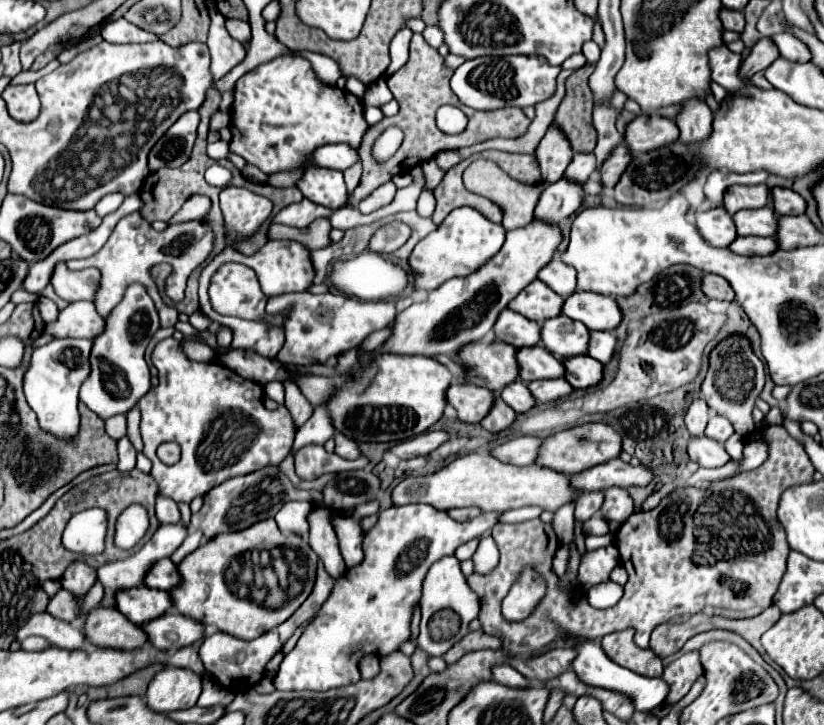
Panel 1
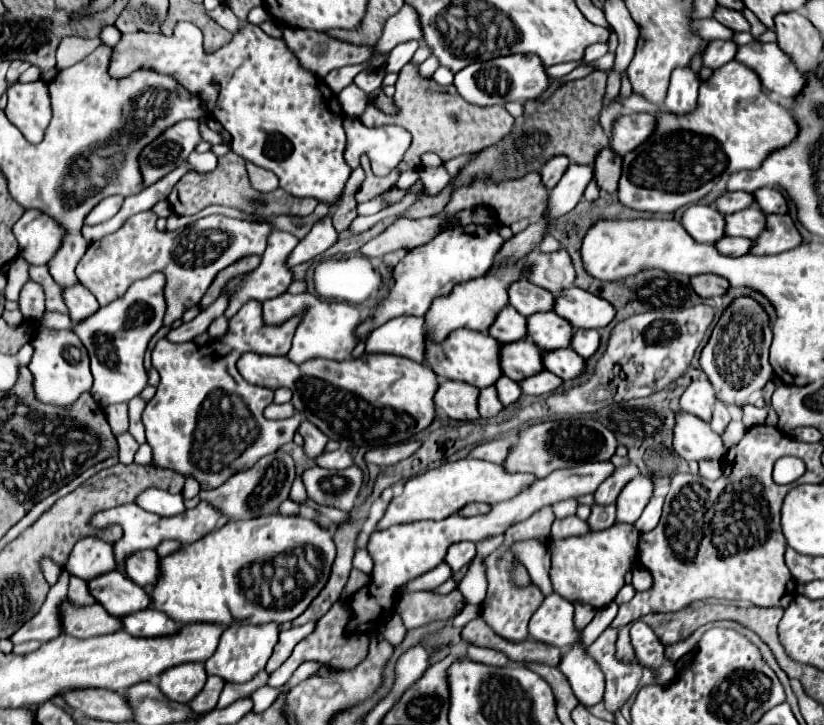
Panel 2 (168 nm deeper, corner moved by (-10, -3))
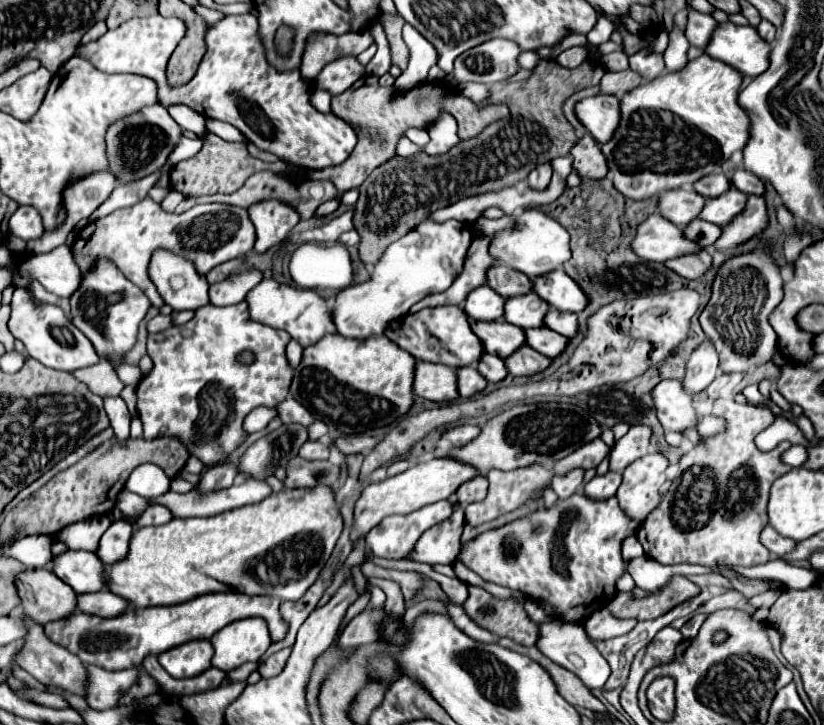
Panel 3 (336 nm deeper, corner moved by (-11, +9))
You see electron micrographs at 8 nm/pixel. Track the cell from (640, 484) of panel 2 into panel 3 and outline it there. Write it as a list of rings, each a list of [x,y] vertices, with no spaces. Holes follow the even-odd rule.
[[[646,454],[624,470],[616,498],[632,520],[642,522],[658,506],[662,498],[658,486],[664,482],[666,466],[668,460],[662,454]]]

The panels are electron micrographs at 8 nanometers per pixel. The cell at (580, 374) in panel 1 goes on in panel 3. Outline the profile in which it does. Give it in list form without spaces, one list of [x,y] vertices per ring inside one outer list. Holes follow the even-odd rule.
[[[530,328],[526,330],[526,342],[536,352],[542,352],[548,358],[556,358],[568,346],[568,338],[552,332],[550,328]]]

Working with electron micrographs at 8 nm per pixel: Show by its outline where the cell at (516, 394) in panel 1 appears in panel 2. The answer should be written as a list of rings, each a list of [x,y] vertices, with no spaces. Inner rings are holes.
[[[499,376],[497,382],[495,382],[495,388],[497,388],[497,396],[499,396],[499,400],[503,402],[503,406],[513,404],[513,402],[521,396],[519,384],[513,382],[513,380],[507,378],[507,376]]]

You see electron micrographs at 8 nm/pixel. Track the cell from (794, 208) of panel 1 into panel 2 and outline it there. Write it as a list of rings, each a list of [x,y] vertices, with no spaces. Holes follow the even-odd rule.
[[[761,188],[753,194],[753,198],[755,198],[755,204],[759,208],[763,208],[765,214],[771,214],[771,212],[783,214],[783,212],[787,212],[785,198],[775,188]]]

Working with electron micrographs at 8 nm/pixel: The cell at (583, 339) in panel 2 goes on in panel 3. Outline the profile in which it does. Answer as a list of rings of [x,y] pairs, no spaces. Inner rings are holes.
[[[550,308],[544,324],[546,324],[546,328],[550,328],[566,338],[574,338],[578,332],[578,316],[570,314],[570,312],[560,312],[556,308]]]

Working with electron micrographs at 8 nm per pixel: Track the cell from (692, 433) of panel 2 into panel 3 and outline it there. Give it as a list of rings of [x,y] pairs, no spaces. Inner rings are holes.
[[[664,380],[654,390],[654,404],[660,424],[670,432],[684,432],[698,426],[698,416],[692,406],[692,396],[682,390],[678,380]]]

